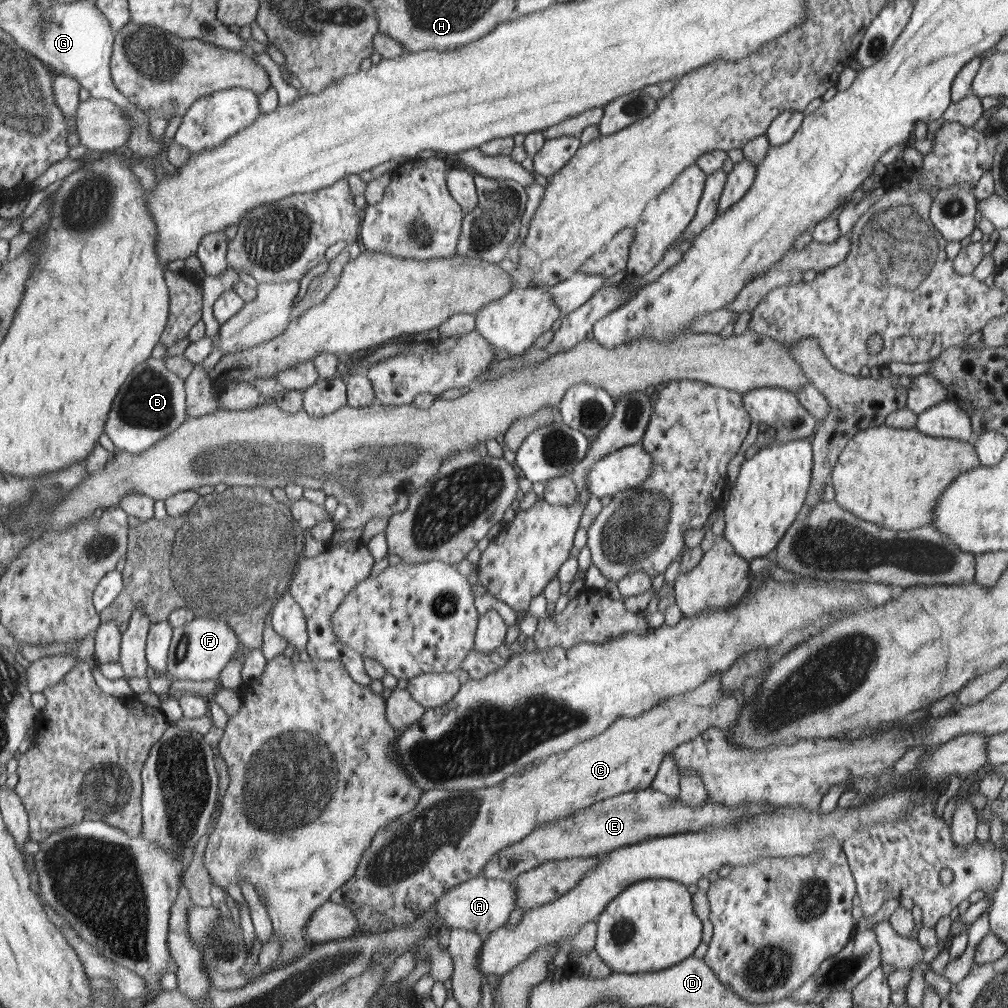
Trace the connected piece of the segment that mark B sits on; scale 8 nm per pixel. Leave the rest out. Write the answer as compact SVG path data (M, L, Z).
M148 358L123 382L104 430L117 451L139 453L174 432L186 418L185 380L171 372L165 359Z

